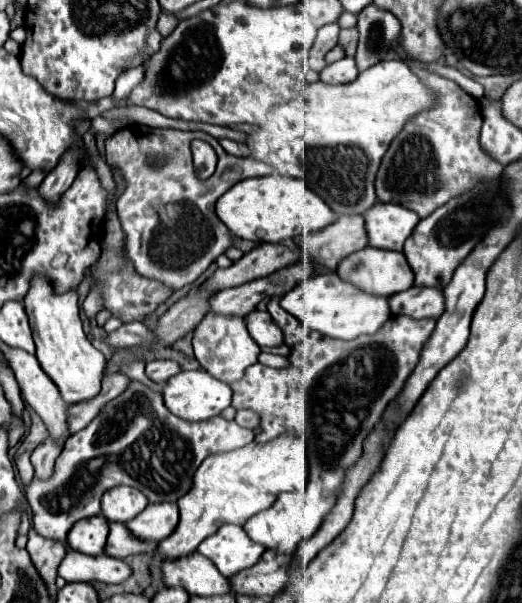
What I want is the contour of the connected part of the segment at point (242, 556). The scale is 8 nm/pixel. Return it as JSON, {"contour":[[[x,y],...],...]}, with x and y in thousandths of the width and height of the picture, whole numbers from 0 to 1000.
{"contour":[[[431,869],[389,896],[377,915],[397,922],[427,955],[443,959],[458,945],[485,939],[508,915],[508,905],[485,899],[462,872]]]}

